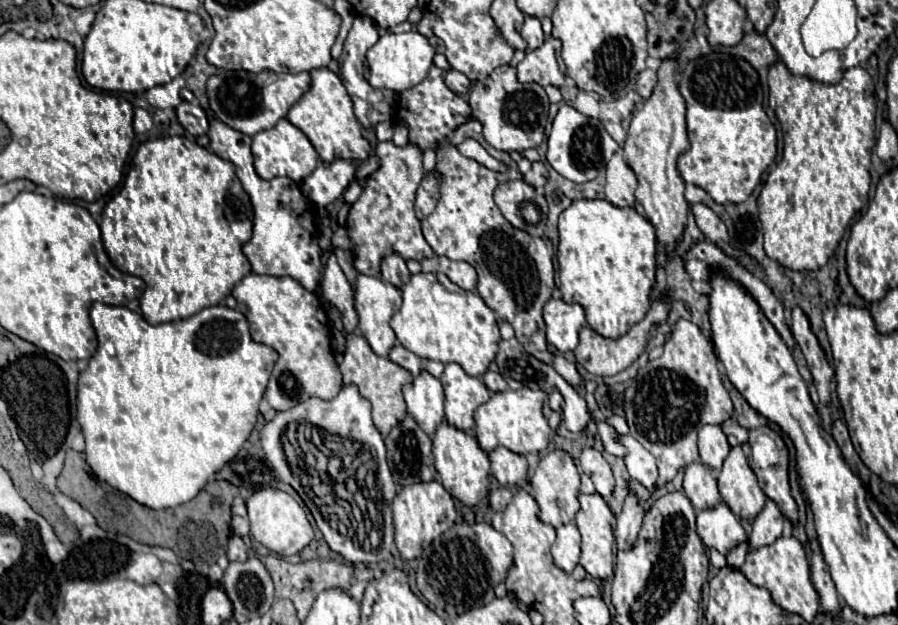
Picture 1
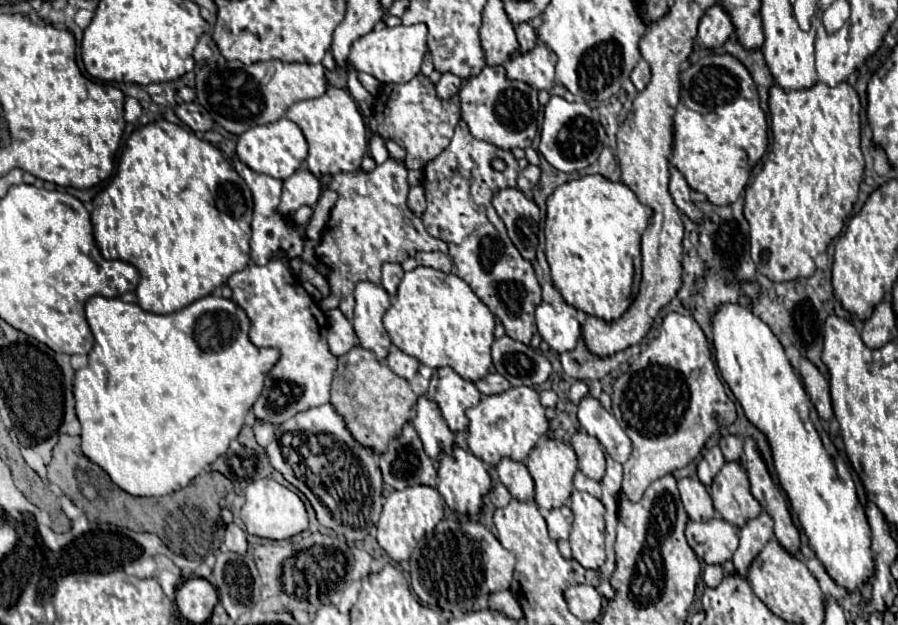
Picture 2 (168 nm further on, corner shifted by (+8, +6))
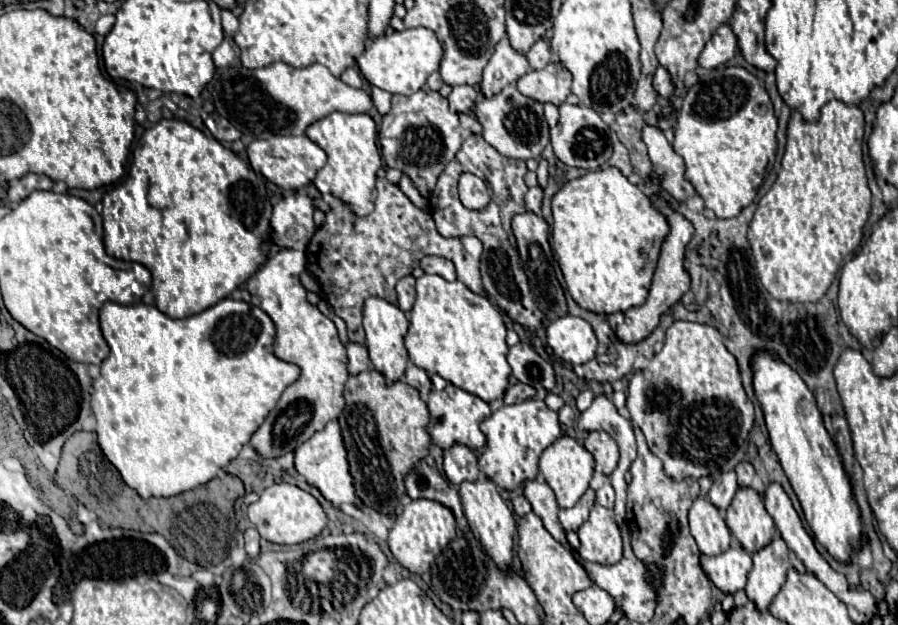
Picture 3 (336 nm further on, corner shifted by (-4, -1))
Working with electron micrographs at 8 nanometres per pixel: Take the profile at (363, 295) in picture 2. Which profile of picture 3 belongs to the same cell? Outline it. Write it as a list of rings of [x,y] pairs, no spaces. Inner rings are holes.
[[[369,298],[363,308],[363,328],[367,334],[367,350],[369,350],[369,358],[373,362],[373,368],[377,372],[381,372],[385,376],[385,384],[391,386],[393,382],[403,378],[405,368],[407,368],[409,356],[407,356],[403,338],[407,334],[409,320],[395,304],[381,300],[381,298]]]

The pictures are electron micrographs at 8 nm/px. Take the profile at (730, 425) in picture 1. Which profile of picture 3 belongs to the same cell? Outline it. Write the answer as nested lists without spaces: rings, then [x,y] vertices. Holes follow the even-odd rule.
[[[741,462],[741,464],[737,464],[735,472],[737,472],[739,486],[749,486],[751,480],[753,480],[753,476],[755,476],[755,470],[753,470],[753,466],[751,466],[749,462]]]

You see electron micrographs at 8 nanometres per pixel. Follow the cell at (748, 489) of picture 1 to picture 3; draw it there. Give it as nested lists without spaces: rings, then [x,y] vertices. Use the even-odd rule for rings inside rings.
[[[753,488],[737,490],[731,506],[725,510],[725,524],[749,554],[765,548],[777,534],[773,518],[769,518],[761,496]]]

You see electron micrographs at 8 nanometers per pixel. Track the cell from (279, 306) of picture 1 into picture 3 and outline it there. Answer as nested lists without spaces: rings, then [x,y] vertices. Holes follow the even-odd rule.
[[[281,250],[267,260],[265,266],[247,282],[251,292],[251,304],[267,312],[277,328],[275,356],[293,362],[301,368],[301,376],[295,384],[287,386],[277,408],[267,416],[263,426],[253,434],[249,446],[253,446],[261,460],[279,458],[293,452],[301,442],[307,442],[317,430],[323,430],[327,422],[337,420],[345,408],[343,386],[349,378],[345,346],[339,342],[335,324],[323,316],[317,306],[307,302],[307,290],[303,288],[299,274],[305,270],[305,252]]]

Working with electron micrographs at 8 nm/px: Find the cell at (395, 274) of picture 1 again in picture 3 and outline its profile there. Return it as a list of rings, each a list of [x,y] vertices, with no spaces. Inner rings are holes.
[[[413,276],[401,278],[397,282],[397,294],[399,294],[399,308],[407,314],[415,302],[415,278]]]

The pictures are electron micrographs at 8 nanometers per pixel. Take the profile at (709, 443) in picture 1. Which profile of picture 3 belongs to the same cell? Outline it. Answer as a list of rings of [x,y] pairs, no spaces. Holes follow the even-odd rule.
[[[725,472],[713,482],[713,488],[709,490],[709,500],[713,502],[713,506],[717,506],[721,512],[725,512],[737,490],[739,490],[739,486],[737,486],[735,472]]]

